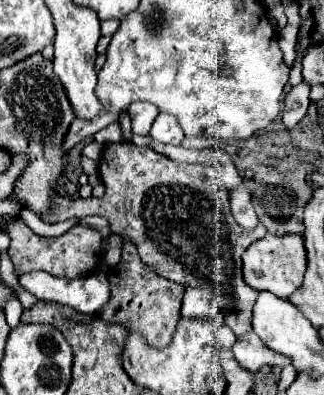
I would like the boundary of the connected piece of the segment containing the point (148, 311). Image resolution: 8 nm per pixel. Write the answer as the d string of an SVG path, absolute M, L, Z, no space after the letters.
M126 237L122 241L122 261L108 273L108 281L110 281L110 291L112 291L110 303L104 305L104 311L100 311L100 319L108 323L124 325L130 333L142 335L144 341L154 349L166 347L180 321L184 287L156 275L156 271L144 265L140 261L136 245Z

